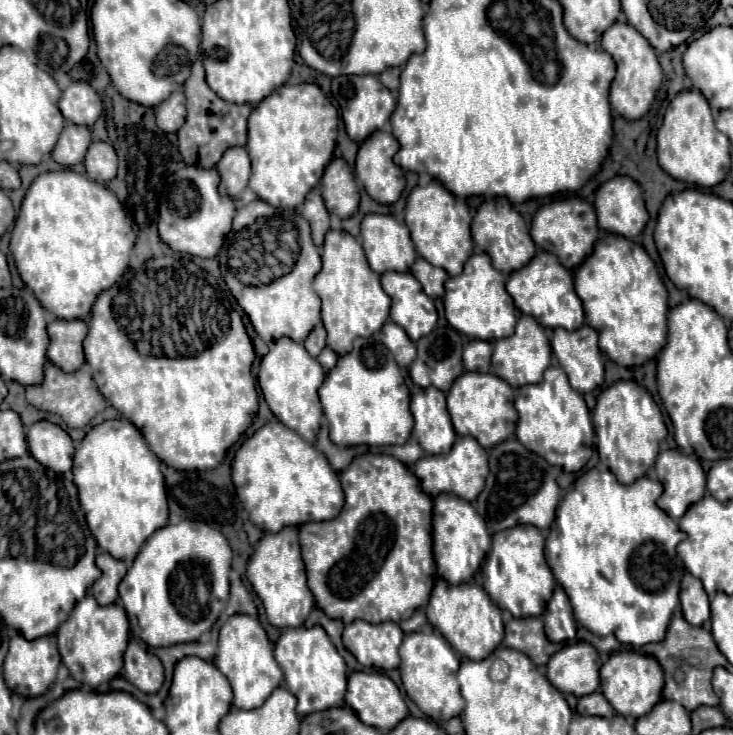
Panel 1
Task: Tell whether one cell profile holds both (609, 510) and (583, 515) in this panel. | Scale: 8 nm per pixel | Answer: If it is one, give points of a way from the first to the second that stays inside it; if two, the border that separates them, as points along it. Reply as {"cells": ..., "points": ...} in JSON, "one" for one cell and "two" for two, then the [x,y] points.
{"cells":"one","points":[[596,510]]}

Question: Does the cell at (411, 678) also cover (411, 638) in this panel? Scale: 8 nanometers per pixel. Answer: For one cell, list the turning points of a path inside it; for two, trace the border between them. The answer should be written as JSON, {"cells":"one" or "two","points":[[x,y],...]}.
{"cells":"one","points":[[410,658]]}

